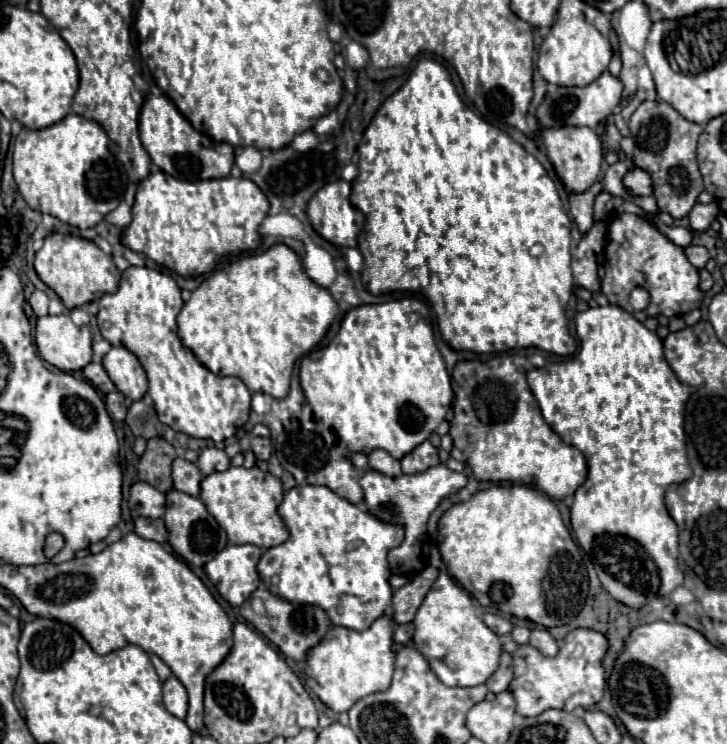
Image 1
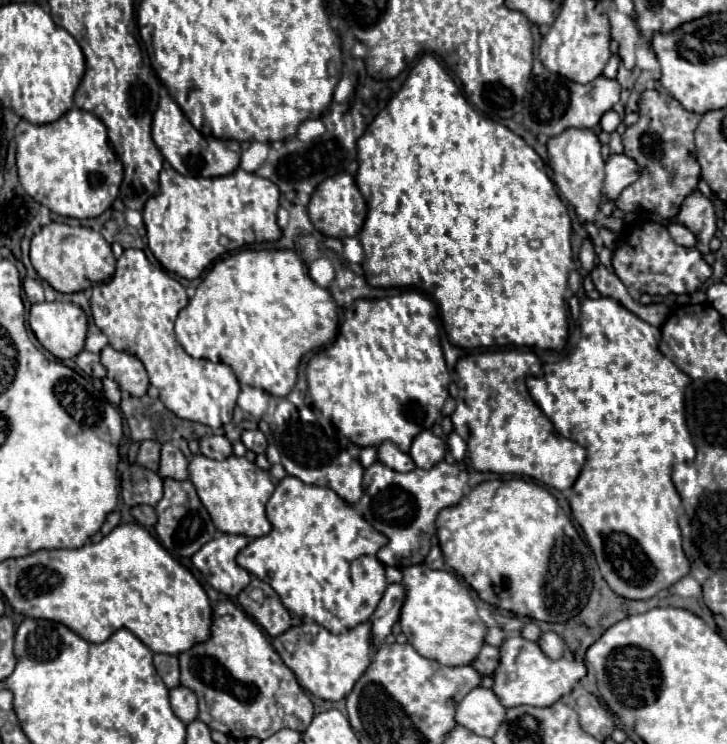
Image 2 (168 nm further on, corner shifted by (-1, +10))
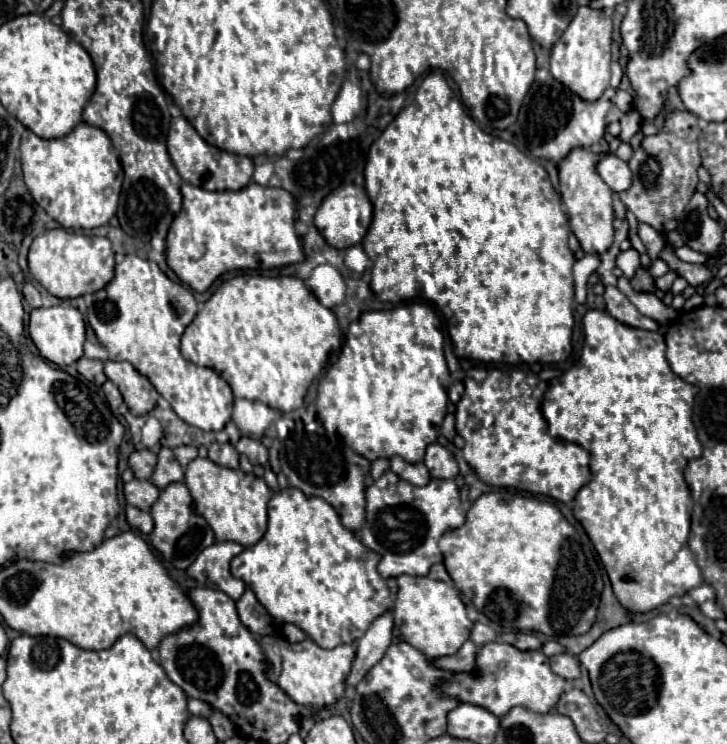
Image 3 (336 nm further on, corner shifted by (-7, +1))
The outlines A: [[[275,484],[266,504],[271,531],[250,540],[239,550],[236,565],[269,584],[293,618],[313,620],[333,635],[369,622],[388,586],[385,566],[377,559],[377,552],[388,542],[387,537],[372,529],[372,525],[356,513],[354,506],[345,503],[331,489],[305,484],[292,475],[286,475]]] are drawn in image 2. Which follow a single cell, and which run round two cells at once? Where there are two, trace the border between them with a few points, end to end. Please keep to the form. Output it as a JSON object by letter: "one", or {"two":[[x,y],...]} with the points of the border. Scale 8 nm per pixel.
{"A":"one"}

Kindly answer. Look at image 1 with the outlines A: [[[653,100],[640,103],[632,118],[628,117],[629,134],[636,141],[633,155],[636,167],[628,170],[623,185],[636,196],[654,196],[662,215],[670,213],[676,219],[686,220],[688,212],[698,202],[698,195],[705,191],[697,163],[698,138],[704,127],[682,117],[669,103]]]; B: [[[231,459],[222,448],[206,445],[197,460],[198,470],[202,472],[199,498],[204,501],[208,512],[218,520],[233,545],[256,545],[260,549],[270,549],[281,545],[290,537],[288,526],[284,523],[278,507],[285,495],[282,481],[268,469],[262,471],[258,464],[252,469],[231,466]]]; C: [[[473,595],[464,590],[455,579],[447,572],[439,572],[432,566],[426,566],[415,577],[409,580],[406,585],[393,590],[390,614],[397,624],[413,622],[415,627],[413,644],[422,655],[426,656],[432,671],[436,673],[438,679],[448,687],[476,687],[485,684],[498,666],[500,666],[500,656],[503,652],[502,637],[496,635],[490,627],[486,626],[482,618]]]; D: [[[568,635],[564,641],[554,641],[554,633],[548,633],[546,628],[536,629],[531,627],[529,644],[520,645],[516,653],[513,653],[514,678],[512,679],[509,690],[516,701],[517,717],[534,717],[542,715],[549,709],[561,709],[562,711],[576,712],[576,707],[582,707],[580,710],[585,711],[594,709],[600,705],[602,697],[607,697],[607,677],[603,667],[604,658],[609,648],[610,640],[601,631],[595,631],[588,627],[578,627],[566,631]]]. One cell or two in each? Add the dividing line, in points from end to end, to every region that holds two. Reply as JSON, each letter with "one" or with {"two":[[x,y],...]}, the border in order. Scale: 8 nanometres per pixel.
{"A":{"two":[[636,167],[648,173],[653,183],[653,195]]},"B":{"two":[[231,466],[217,471],[203,476]]},"C":{"two":[[440,573],[423,597],[413,616],[413,621]]},"D":{"two":[[559,641],[558,650],[553,655],[543,654],[535,646],[528,644]]}}

